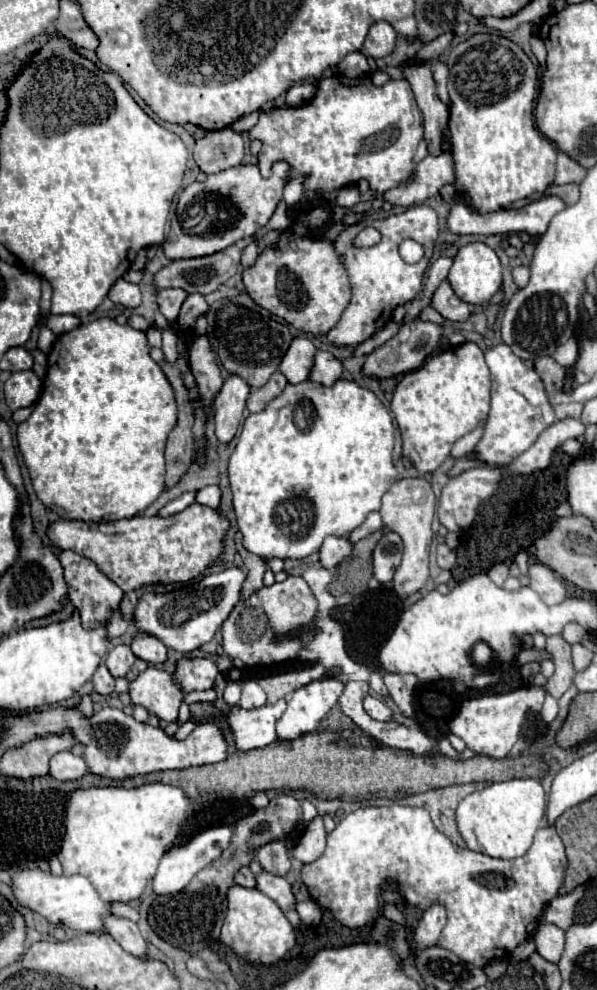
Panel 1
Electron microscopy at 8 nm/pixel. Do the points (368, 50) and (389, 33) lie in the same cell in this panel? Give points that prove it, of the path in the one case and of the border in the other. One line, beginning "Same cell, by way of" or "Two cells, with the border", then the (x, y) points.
Same cell, by way of (389, 39)

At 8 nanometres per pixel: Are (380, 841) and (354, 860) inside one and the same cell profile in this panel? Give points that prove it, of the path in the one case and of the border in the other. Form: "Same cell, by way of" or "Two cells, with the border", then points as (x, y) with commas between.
Same cell, by way of (367, 849)

